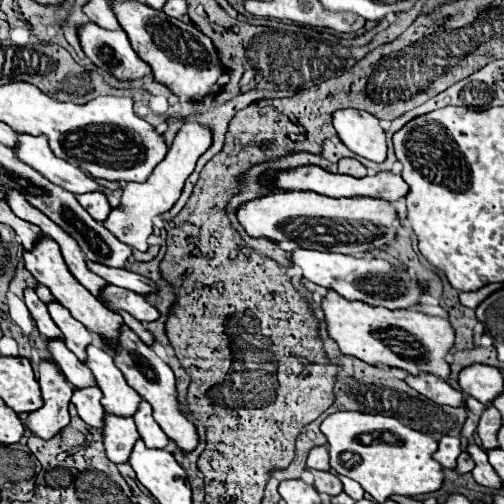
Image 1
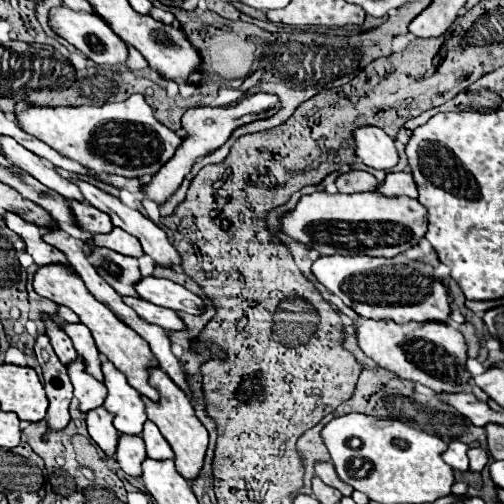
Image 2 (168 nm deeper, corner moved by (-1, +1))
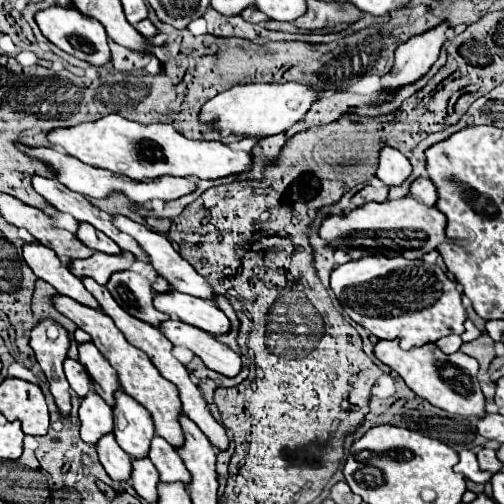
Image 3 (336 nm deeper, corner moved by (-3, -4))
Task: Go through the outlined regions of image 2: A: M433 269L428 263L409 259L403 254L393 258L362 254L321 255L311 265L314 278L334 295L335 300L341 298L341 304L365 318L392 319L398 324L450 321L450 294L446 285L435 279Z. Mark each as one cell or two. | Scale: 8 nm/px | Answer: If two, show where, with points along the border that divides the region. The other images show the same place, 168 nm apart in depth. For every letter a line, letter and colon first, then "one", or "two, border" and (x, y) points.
A: one

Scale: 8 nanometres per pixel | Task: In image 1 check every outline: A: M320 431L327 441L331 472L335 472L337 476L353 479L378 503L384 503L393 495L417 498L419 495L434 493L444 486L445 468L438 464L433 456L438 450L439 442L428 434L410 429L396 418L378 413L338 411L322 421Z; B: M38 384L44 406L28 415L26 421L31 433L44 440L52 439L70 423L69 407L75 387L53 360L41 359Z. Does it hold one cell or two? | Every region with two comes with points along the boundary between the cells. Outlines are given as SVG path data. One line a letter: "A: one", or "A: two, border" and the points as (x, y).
A: one
B: one

